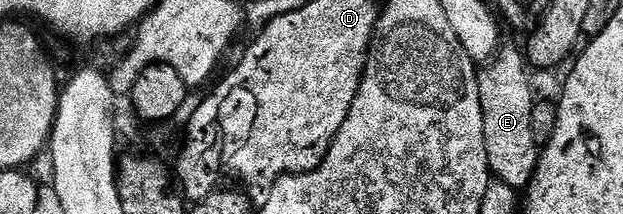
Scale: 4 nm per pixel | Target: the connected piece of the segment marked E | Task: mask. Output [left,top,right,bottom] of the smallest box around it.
[479,44,541,191]

